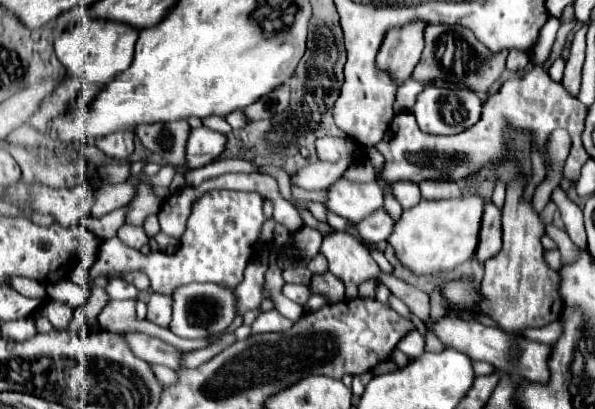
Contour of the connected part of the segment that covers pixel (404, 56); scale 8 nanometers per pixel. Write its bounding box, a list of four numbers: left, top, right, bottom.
[376,19,426,83]

